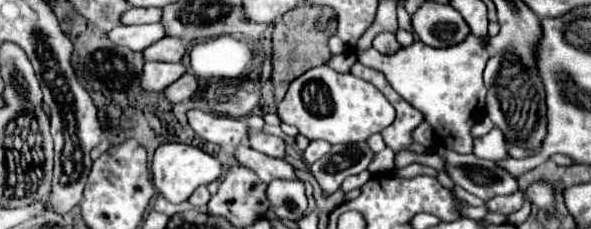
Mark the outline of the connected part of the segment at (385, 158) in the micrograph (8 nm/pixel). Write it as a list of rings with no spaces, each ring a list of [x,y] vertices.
[[[386,147],[374,155],[368,171],[372,175],[379,175],[391,171],[394,168],[394,152],[391,148]]]

